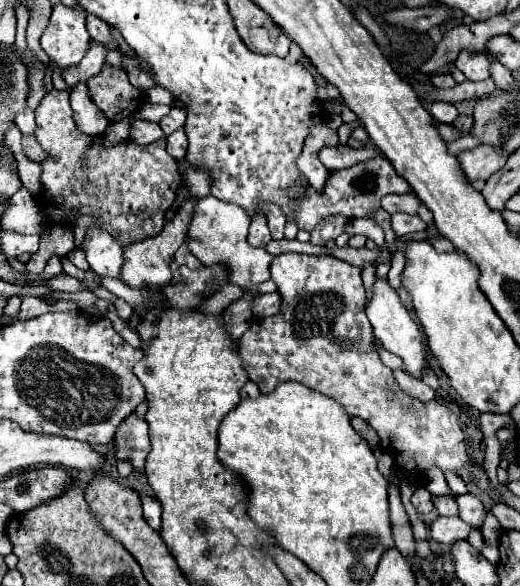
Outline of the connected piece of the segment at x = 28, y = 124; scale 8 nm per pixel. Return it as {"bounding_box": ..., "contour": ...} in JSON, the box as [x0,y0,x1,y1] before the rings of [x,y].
{"bounding_box":[16,106,36,134],"contour":[[[26,106],[22,112],[18,112],[16,116],[16,126],[20,128],[22,134],[34,134],[34,128],[36,128],[36,122],[34,122],[34,112]]]}

